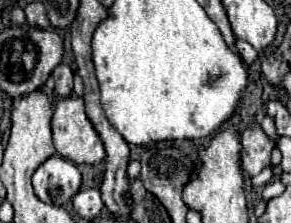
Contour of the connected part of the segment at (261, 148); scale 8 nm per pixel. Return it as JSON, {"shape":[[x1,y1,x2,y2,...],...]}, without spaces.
{"shape":[[249,123,241,135,243,143,243,169,249,177,259,175,265,167,271,165,271,151,275,143,263,133,259,123]]}

